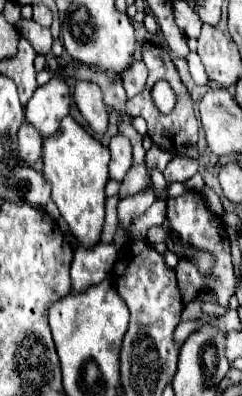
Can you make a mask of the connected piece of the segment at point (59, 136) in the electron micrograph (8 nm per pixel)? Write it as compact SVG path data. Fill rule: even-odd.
M67 115L59 131L43 143L43 175L51 183L51 197L57 203L61 217L85 249L93 249L101 241L105 223L105 183L109 179L109 149L91 137L81 125Z

